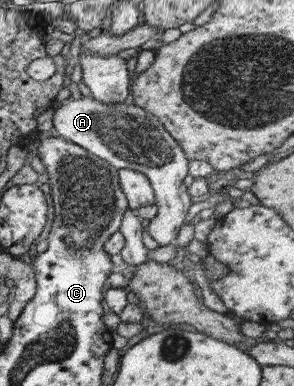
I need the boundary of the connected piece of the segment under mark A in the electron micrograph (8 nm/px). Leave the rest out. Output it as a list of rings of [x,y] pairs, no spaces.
[[[83,95],[69,97],[61,103],[52,115],[53,133],[106,160],[116,169],[132,169],[145,175],[154,190],[157,205],[157,213],[145,230],[158,246],[171,245],[191,204],[187,188],[182,184],[188,175],[188,159],[181,147],[156,117],[134,103],[104,105]]]

